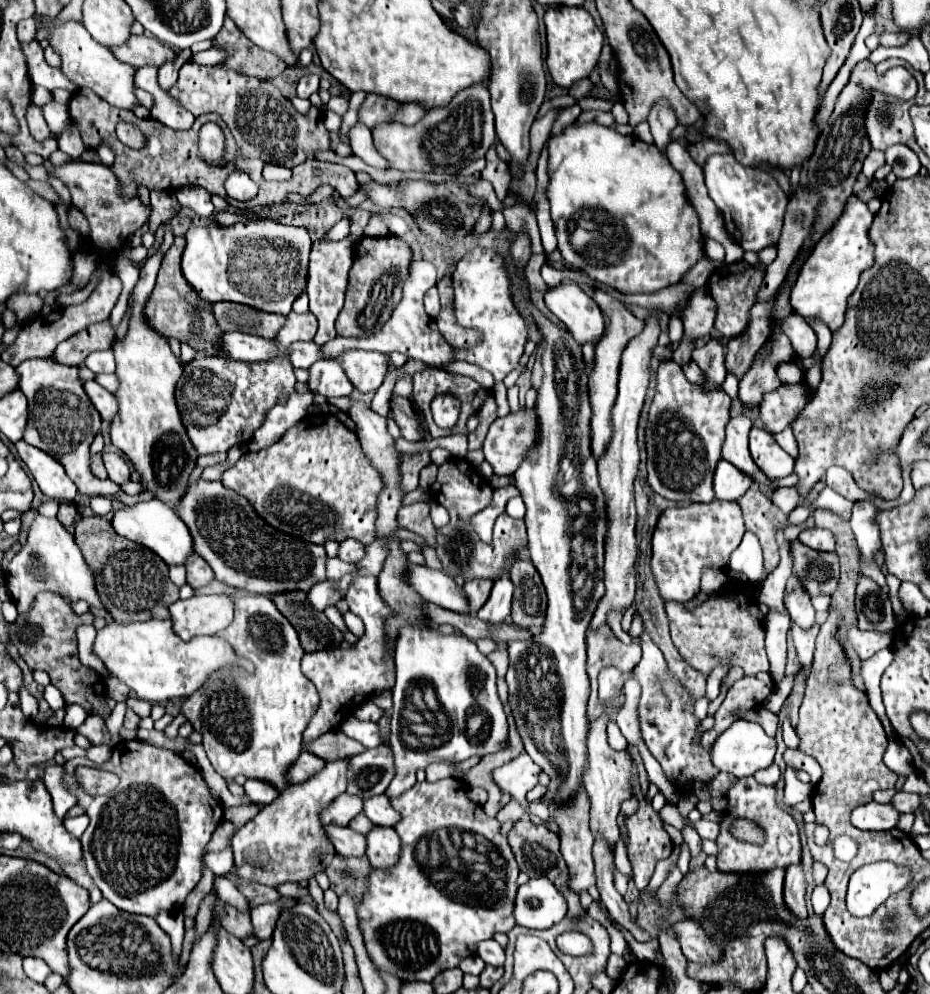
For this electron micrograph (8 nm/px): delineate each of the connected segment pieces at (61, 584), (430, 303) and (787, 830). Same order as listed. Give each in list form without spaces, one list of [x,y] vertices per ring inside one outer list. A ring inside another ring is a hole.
[[[42,515],[34,519],[26,545],[18,551],[18,555],[8,565],[6,587],[20,615],[32,609],[34,597],[42,591],[52,591],[52,593],[58,593],[60,597],[68,597],[70,603],[84,599],[90,605],[90,609],[102,609],[102,601],[94,585],[94,573],[90,565],[86,563],[80,547],[76,545],[74,535],[68,533],[58,519],[48,519]],[[8,573],[10,573],[10,579],[8,579]]]
[[[432,287],[426,291],[426,297],[424,297],[424,307],[426,307],[426,313],[434,319],[440,311],[440,297],[438,297],[438,289]]]
[[[746,777],[746,779],[736,781],[730,787],[726,797],[730,801],[730,809],[728,809],[728,813],[724,813],[724,823],[720,825],[722,831],[720,831],[720,837],[716,839],[718,847],[720,847],[718,871],[722,871],[722,873],[738,873],[738,875],[744,875],[744,873],[768,873],[768,871],[772,871],[776,867],[786,869],[790,865],[800,863],[802,849],[800,849],[800,837],[798,837],[796,821],[786,813],[786,809],[782,809],[776,803],[776,789],[774,787],[760,785],[760,783],[756,783],[754,777]],[[738,817],[744,817],[744,819],[750,819],[750,821],[762,825],[766,829],[766,843],[764,845],[752,845],[752,843],[734,839],[728,829],[730,829],[730,823],[734,819],[738,819]]]

